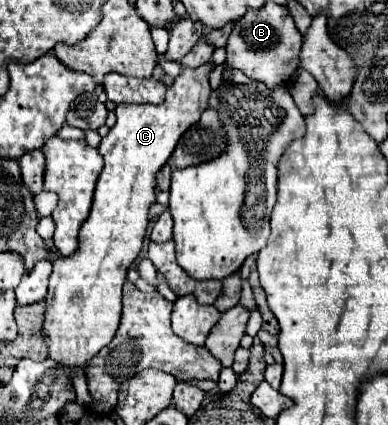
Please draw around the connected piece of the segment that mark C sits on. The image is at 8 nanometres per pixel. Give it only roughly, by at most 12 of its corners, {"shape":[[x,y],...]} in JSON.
{"shape":[[213,64],[117,106],[75,254],[53,262],[47,358],[111,342],[155,174],[207,108]]}

